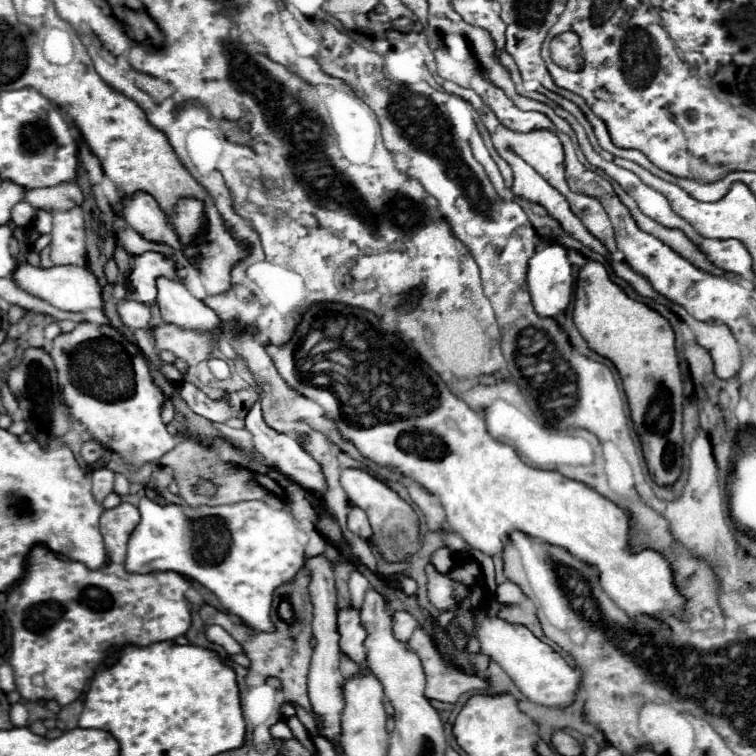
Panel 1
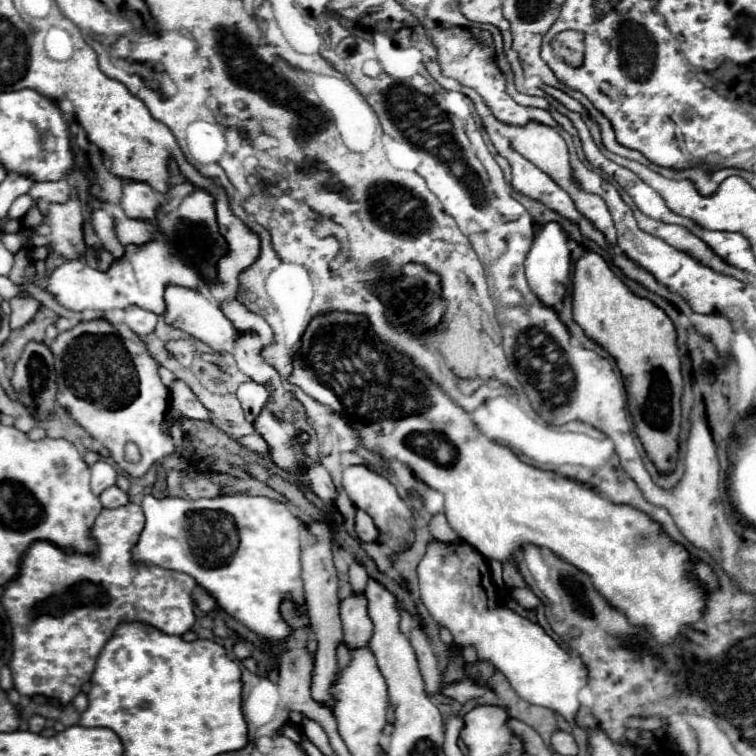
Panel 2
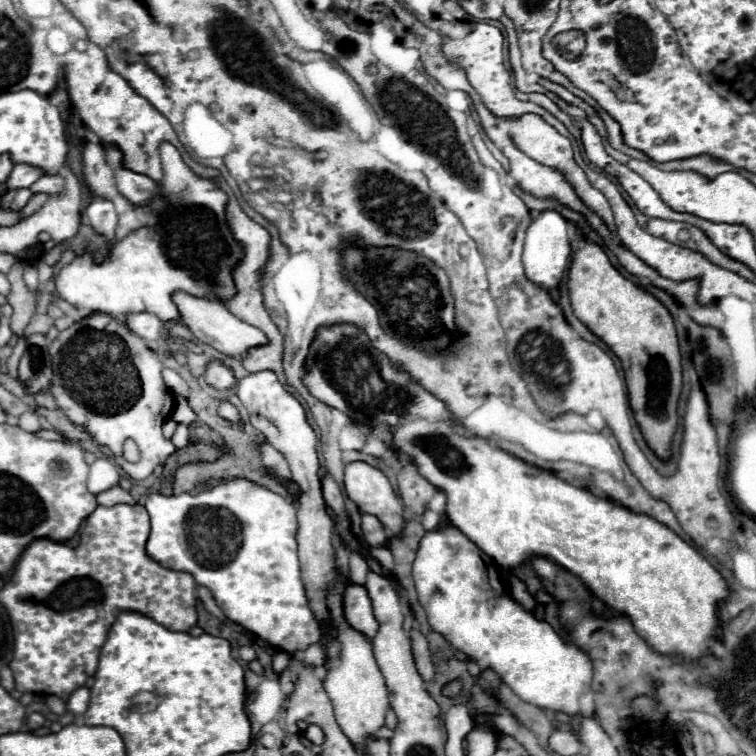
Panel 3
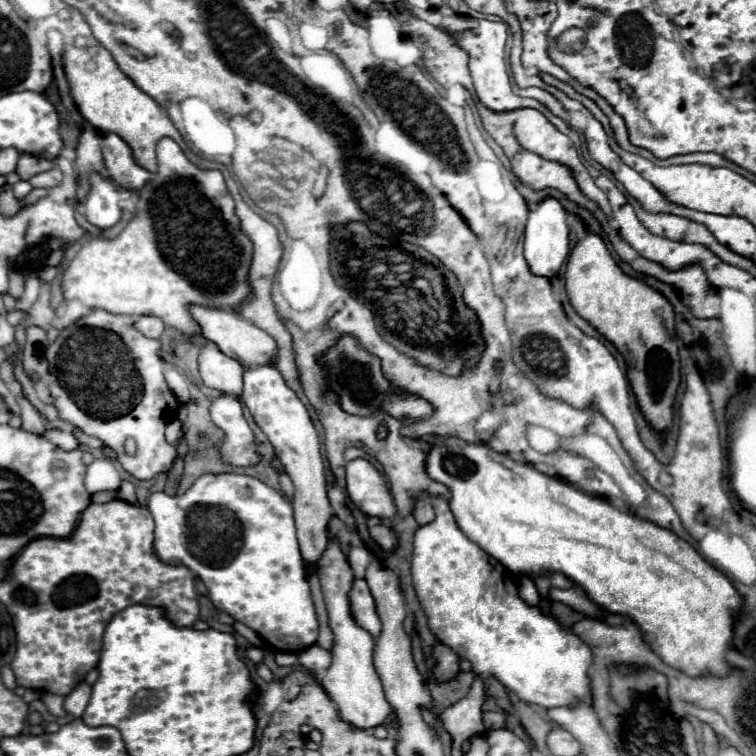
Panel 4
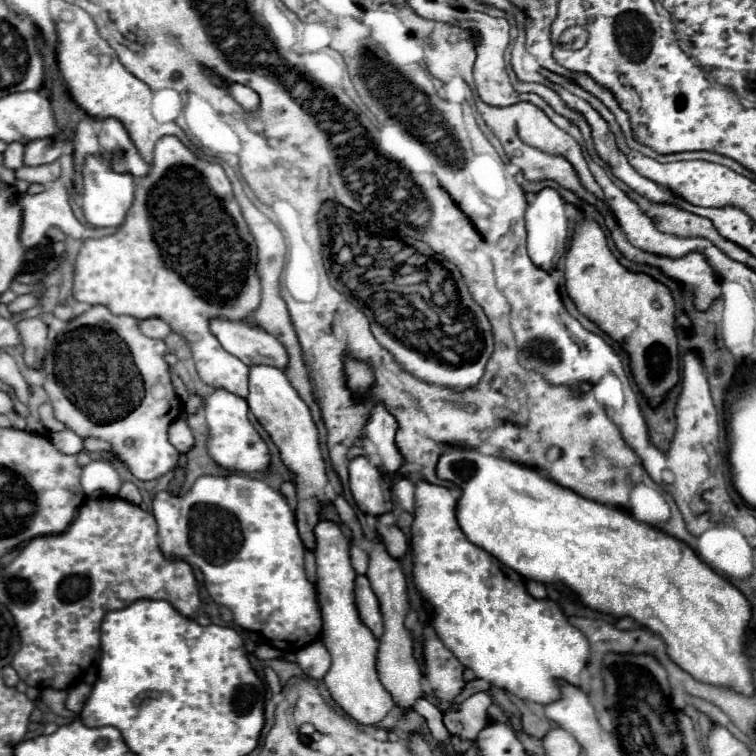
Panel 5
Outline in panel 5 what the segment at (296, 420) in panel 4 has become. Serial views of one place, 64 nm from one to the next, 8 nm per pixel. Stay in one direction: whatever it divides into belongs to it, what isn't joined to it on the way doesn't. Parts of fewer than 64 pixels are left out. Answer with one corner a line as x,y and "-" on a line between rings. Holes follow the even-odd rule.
252,366
250,368
250,394
248,404
252,414
258,418
258,422
264,426
264,430
270,434
272,442
278,446
282,462
296,474
296,494
298,494
298,530
304,546
314,548
314,524
320,520
320,508
322,502
326,502
324,486
328,482
326,468
318,444
318,430
312,420
310,408
306,402
298,396
296,388
288,382
286,374
272,366

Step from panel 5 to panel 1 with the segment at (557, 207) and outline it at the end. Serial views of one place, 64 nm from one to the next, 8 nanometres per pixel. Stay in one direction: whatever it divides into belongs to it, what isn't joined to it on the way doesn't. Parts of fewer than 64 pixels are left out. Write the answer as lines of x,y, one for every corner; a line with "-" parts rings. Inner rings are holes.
542,238
540,248
534,252
534,256
528,262
528,288
532,294
534,308
538,316
550,316
558,318
560,312
564,312
572,298
572,266
568,262
568,250
556,242
554,238

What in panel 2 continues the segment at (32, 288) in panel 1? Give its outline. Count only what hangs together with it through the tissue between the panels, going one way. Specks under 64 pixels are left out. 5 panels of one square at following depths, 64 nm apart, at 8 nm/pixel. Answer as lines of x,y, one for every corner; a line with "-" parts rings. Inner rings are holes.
172,158
168,162
168,174
170,174
170,188
166,192
166,198
180,198
180,200
184,198
182,226
178,218
176,220
178,230
174,234
166,234
160,230
160,236
148,244
124,246
124,256
120,260
114,260
106,272
86,268
80,260
64,262
52,274
44,276
44,288
52,292
64,308
70,308
74,312
82,310
106,312
116,308
124,310
134,304
138,308
162,316
166,314
166,302
164,302
166,286
184,286
190,290
198,290
200,282
214,282
218,274
216,268
218,260
228,252
228,244
220,234
216,222
216,208
214,208
216,198
210,192
200,190
190,180
186,180

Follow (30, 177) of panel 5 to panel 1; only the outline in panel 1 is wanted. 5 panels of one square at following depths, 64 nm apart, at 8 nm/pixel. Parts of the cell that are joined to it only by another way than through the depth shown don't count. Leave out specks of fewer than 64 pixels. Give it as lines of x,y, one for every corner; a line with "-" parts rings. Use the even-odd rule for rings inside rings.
62,182
50,188
28,190
24,200
36,210
70,210
76,204
82,204
82,190
76,182

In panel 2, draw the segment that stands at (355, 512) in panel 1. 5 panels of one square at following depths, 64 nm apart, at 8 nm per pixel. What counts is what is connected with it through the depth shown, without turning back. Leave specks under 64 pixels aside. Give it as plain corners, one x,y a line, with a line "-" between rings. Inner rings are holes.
358,510
358,514
356,514
356,532
362,542
376,542
380,536
374,520
362,510

